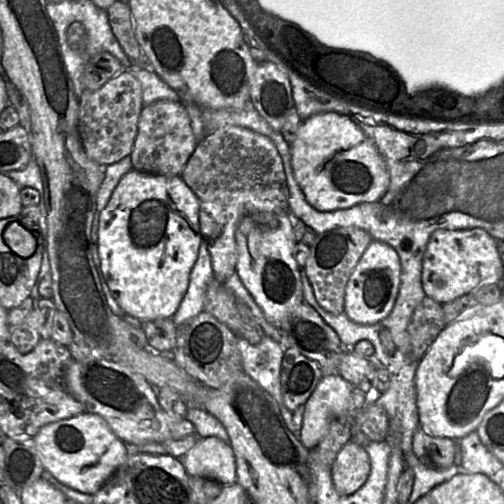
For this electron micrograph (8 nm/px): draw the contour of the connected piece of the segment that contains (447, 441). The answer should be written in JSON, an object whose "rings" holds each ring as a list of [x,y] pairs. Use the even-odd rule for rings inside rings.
{"rings":[[[418,427],[413,434],[412,450],[427,468],[441,471],[453,465],[457,441],[447,437],[435,437]]]}

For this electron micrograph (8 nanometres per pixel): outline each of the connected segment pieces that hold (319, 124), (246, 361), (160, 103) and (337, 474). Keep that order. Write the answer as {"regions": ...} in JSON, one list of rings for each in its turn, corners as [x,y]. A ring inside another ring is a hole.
{"regions":[[[[324,112],[302,120],[296,139],[290,144],[290,153],[295,180],[307,202],[318,211],[329,212],[376,202],[388,189],[388,168],[375,144],[351,119],[338,113]]],[[[269,336],[257,345],[237,337],[243,371],[256,381],[276,401],[288,429],[299,438],[300,430],[293,423],[292,412],[285,406],[280,384],[284,347]]],[[[158,100],[143,106],[141,110],[138,131],[130,154],[133,169],[156,175],[180,176],[196,144],[184,105],[180,102]]],[[[349,441],[338,452],[332,466],[332,482],[340,496],[356,492],[366,482],[370,472],[369,456],[364,448]]]]}

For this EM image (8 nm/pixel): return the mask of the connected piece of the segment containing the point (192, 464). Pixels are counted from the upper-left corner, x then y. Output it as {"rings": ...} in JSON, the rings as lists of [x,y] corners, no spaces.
{"rings":[[[198,437],[195,445],[179,459],[190,476],[215,480],[222,485],[237,483],[233,449],[217,437]]]}

